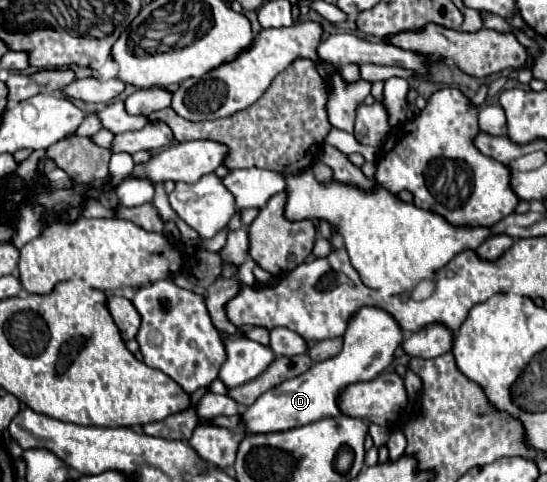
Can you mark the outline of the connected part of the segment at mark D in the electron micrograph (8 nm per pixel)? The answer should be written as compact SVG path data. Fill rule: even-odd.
M376 306L360 308L350 316L346 324L346 332L342 336L344 348L338 356L318 362L302 376L290 378L278 388L272 388L270 392L262 394L252 406L238 414L240 426L244 428L244 432L266 434L284 432L320 418L338 416L338 392L342 392L346 384L374 380L380 372L384 372L394 362L394 350L400 346L402 338L402 330L392 314Z

